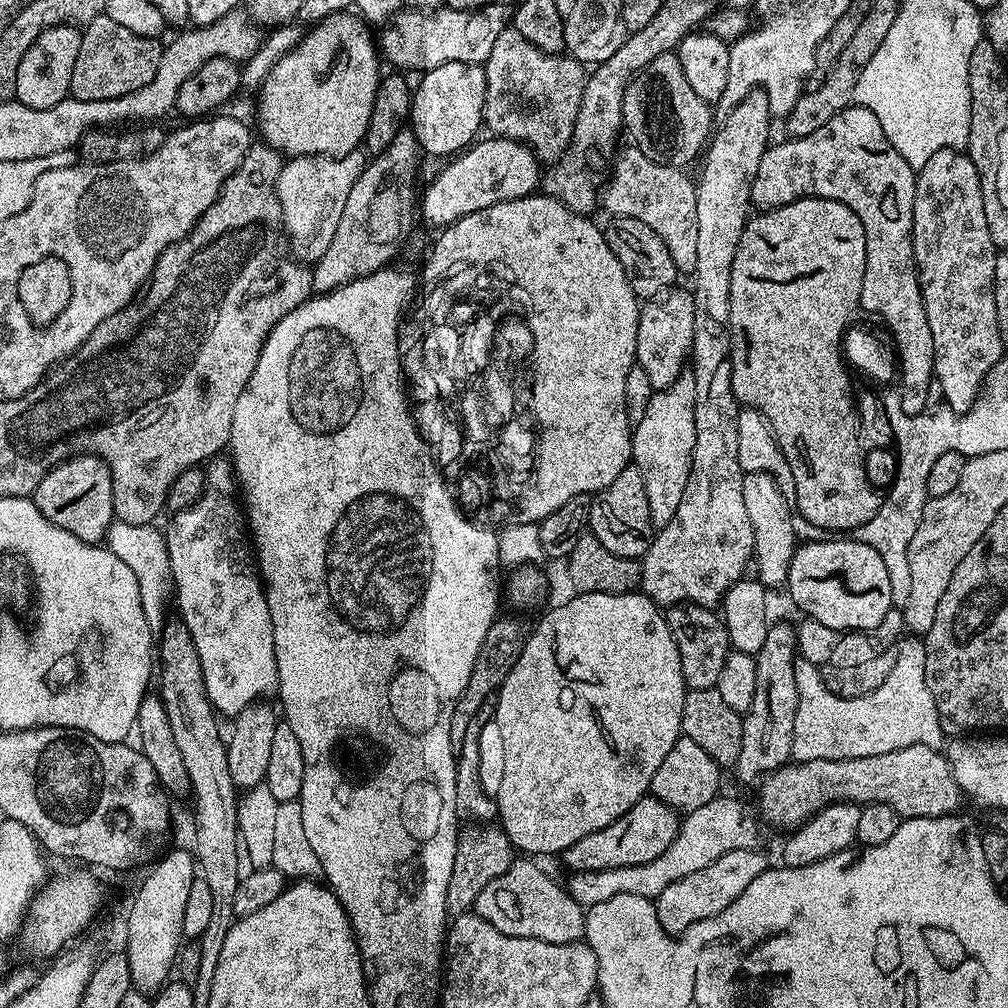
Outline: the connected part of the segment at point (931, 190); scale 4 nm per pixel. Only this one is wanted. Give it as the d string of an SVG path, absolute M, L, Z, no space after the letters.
M943 148L926 162L916 172L916 189L914 190L914 218L912 219L912 253L916 259L916 273L922 290L922 302L926 306L926 322L930 322L930 334L934 338L934 380L938 385L938 392L944 395L943 403L953 412L967 412L984 387L984 379L1001 356L1005 355L1006 345L1000 341L998 330L998 314L994 310L994 262L998 255L996 244L990 238L990 230L986 226L986 206L982 202L982 186L980 175L967 151L955 148Z

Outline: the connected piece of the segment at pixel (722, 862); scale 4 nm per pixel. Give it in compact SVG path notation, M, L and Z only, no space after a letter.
M759 847L746 850L730 850L730 854L722 854L722 858L710 862L703 870L694 874L686 874L686 878L678 878L678 882L670 882L662 894L654 898L656 914L654 919L659 922L664 931L669 934L679 934L686 931L694 922L702 922L706 918L714 918L714 914L722 914L758 874L762 874L770 866L770 860L760 853Z

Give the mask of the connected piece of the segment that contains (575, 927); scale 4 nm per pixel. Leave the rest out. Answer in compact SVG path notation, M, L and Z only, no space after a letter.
M532 858L513 859L506 874L498 874L478 894L476 915L481 916L494 930L518 938L534 938L538 942L574 944L584 940L585 905L578 903L563 883L555 884Z

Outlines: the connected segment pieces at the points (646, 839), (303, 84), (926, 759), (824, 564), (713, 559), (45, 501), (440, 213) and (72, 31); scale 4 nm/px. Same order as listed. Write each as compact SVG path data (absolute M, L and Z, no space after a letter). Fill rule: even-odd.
M649 794L630 806L622 818L610 822L610 826L602 826L602 830L594 830L594 834L586 834L586 838L574 842L574 846L562 853L562 860L569 873L642 866L646 862L654 862L654 858L658 858L670 846L670 842L674 842L680 832L680 822L677 809Z
M351 11L327 16L320 23L311 25L307 31L301 35L296 47L278 58L278 62L274 62L274 66L260 83L260 97L256 100L256 120L260 123L259 139L288 158L345 156L357 151L364 143L370 110L374 106L374 94L382 75L378 44L374 36L368 33L369 25Z
M925 744L906 746L898 750L890 750L890 754L874 754L870 758L854 758L853 760L811 760L805 764L789 762L783 767L771 772L759 781L760 812L759 815L777 824L783 830L792 830L811 820L815 812L829 804L885 804L893 810L898 810L902 818L941 818L951 817L960 808L960 803L966 800L959 780L952 773L952 761L943 756L940 748L931 748Z
M819 538L801 543L790 562L786 591L804 611L803 615L807 619L822 622L822 626L833 628L837 634L879 629L884 624L886 614L894 608L890 594L890 574L886 574L886 562L882 562L882 554L878 554L874 546L866 546L855 538Z
M753 90L727 113L724 125L715 129L714 135L703 153L704 169L696 184L696 209L698 210L698 262L690 274L692 288L690 295L694 302L694 342L690 353L690 364L694 369L696 382L696 405L694 406L694 450L692 465L686 482L686 491L678 511L666 526L652 536L648 553L640 560L639 591L649 596L655 604L697 604L703 608L715 609L721 603L732 584L745 579L744 572L754 560L754 526L746 514L746 502L742 499L742 478L744 471L738 462L738 414L741 405L732 389L732 336L728 332L730 318L730 270L734 254L742 238L742 230L750 219L752 204L752 183L758 174L758 162L770 147L768 140L768 99L766 94Z
M81 454L70 460L55 464L38 482L34 493L38 510L54 526L70 530L74 538L87 544L100 544L108 535L108 528L114 523L114 490L112 475L106 462L98 456Z
M499 138L477 139L459 154L453 155L448 164L428 184L420 212L428 224L447 226L474 210L486 210L498 202L533 195L532 188L541 183L542 170L538 165L536 153L519 140ZM540 167L540 169L538 168Z
M67 22L45 27L40 37L30 46L30 50L26 50L18 66L15 99L34 110L58 106L58 102L69 99L74 62L78 62L80 33L81 29L77 25Z

